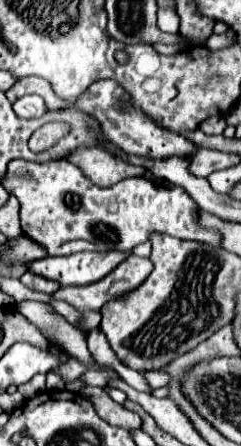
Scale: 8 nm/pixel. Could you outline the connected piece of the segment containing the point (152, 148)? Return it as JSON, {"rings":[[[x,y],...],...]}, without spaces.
{"rings":[[[109,79],[93,83],[75,103],[81,111],[95,115],[97,121],[103,127],[103,133],[107,139],[119,147],[127,155],[139,155],[141,159],[169,159],[171,155],[195,155],[199,149],[193,141],[185,139],[183,135],[177,135],[173,131],[165,131],[159,125],[155,125],[151,119],[147,119],[141,111],[133,109],[129,103],[129,97],[121,89],[119,83],[113,83]]]}

